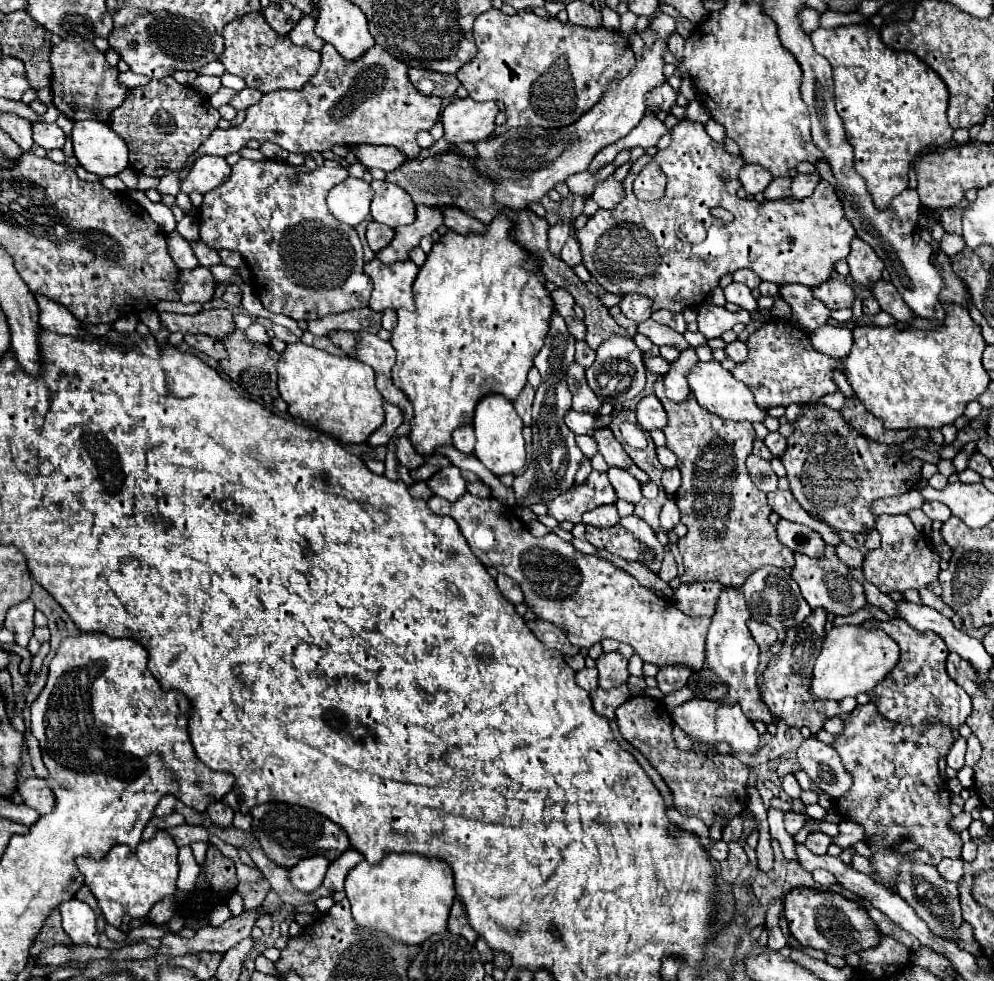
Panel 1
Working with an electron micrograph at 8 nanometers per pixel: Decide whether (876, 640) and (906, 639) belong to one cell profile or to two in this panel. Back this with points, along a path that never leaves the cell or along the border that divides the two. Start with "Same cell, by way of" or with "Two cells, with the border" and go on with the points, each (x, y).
Two cells, with the border (862, 625), (868, 630), (882, 629), (900, 647), (898, 663), (893, 667), (892, 671), (887, 673), (885, 679), (876, 687), (873, 687), (867, 694)

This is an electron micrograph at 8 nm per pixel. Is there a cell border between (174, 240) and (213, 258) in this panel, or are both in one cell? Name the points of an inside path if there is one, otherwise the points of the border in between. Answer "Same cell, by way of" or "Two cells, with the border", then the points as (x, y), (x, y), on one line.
Two cells, with the border (190, 242), (191, 249), (193, 250), (195, 257), (198, 259), (199, 266)

